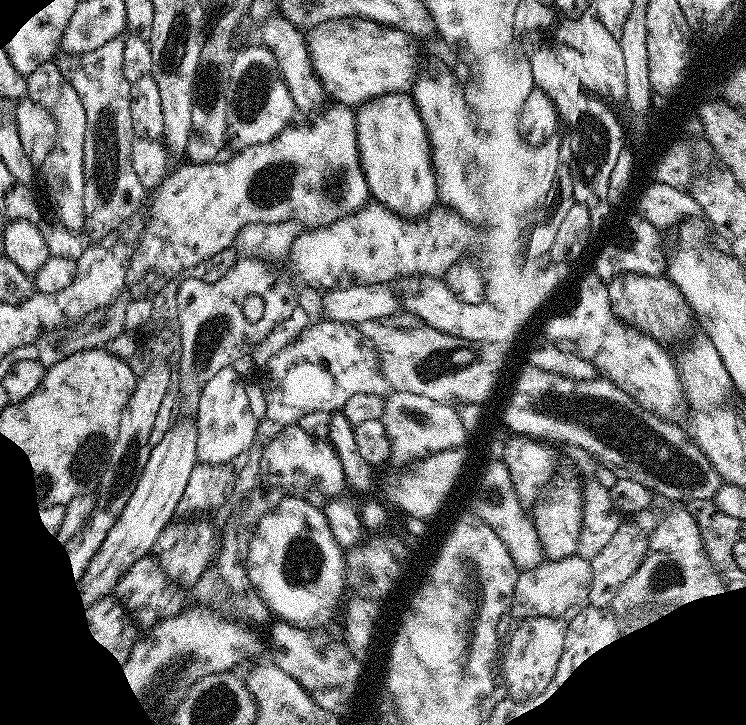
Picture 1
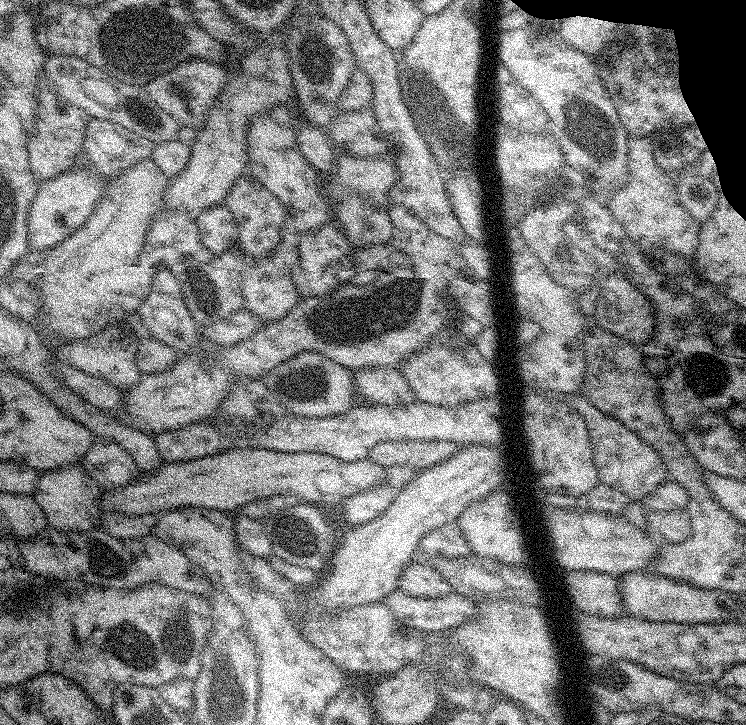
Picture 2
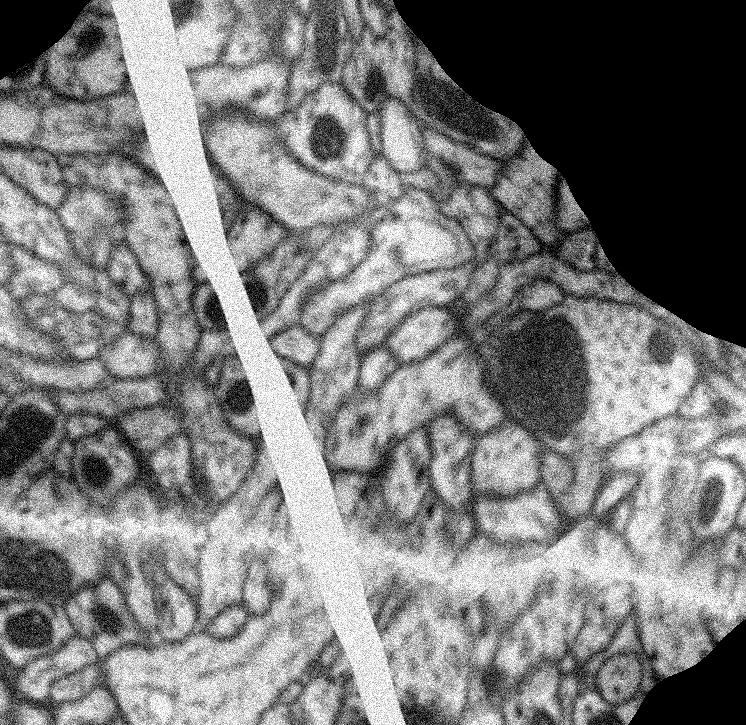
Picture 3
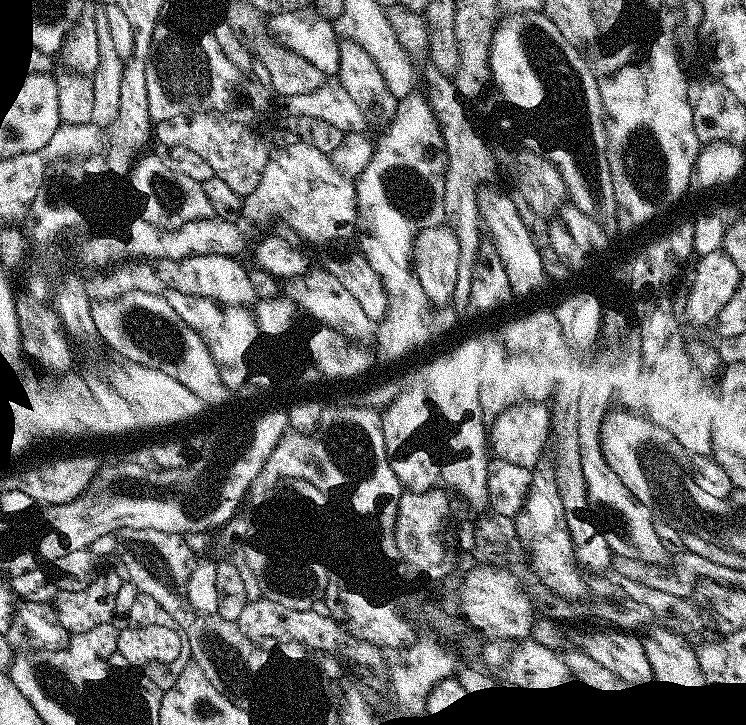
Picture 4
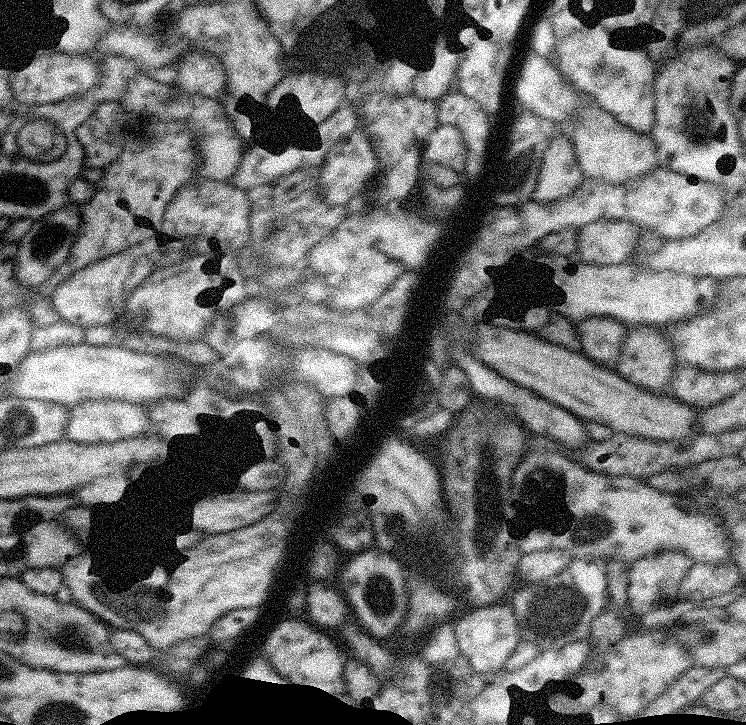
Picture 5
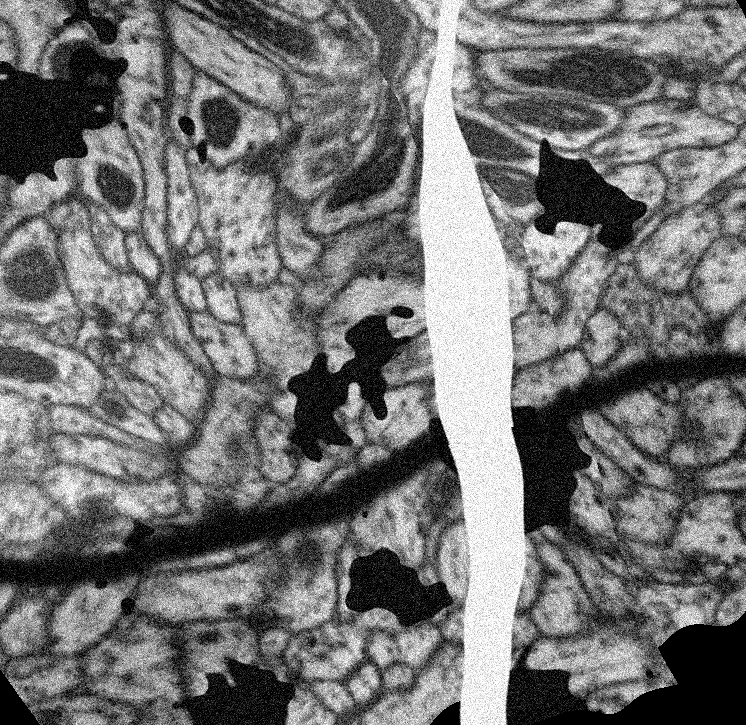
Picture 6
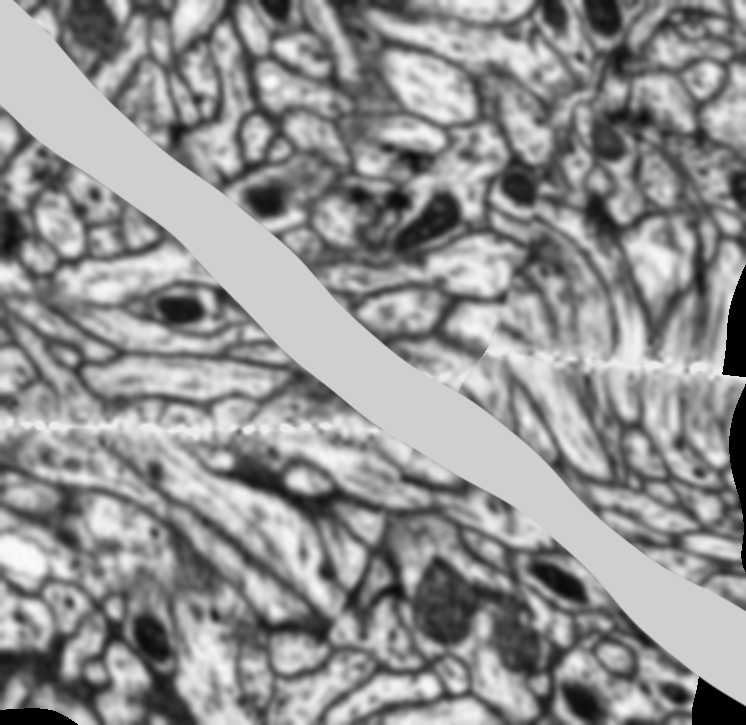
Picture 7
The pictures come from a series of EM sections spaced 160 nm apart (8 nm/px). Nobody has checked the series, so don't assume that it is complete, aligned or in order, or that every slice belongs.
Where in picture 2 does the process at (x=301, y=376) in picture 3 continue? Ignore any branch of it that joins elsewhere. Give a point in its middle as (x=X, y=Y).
(x=313, y=386)

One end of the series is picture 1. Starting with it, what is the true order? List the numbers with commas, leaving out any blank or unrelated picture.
1, 6, 4, 7, 2, 5, 3

